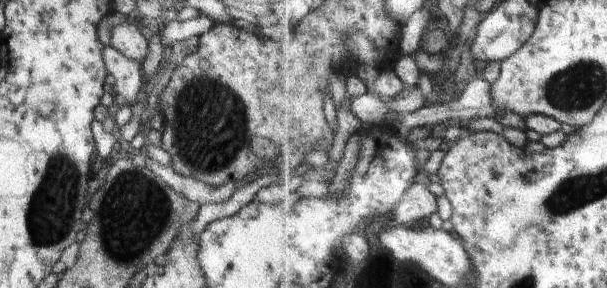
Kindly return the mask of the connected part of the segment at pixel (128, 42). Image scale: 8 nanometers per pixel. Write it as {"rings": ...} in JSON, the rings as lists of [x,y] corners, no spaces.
{"rings":[[[128,22],[111,29],[110,46],[131,61],[137,61],[139,65],[143,65],[149,52],[147,39],[141,34],[139,27]]]}

